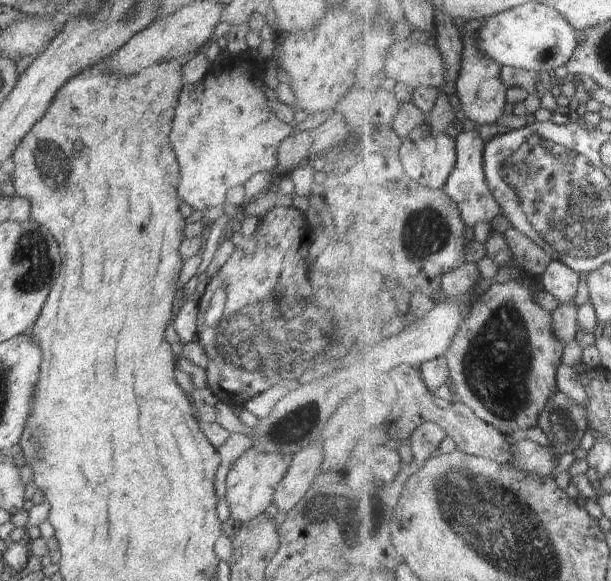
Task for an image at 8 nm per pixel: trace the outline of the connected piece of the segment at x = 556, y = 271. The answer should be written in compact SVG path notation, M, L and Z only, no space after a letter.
M553 261L541 279L544 290L555 296L563 306L575 304L581 276L561 261Z

